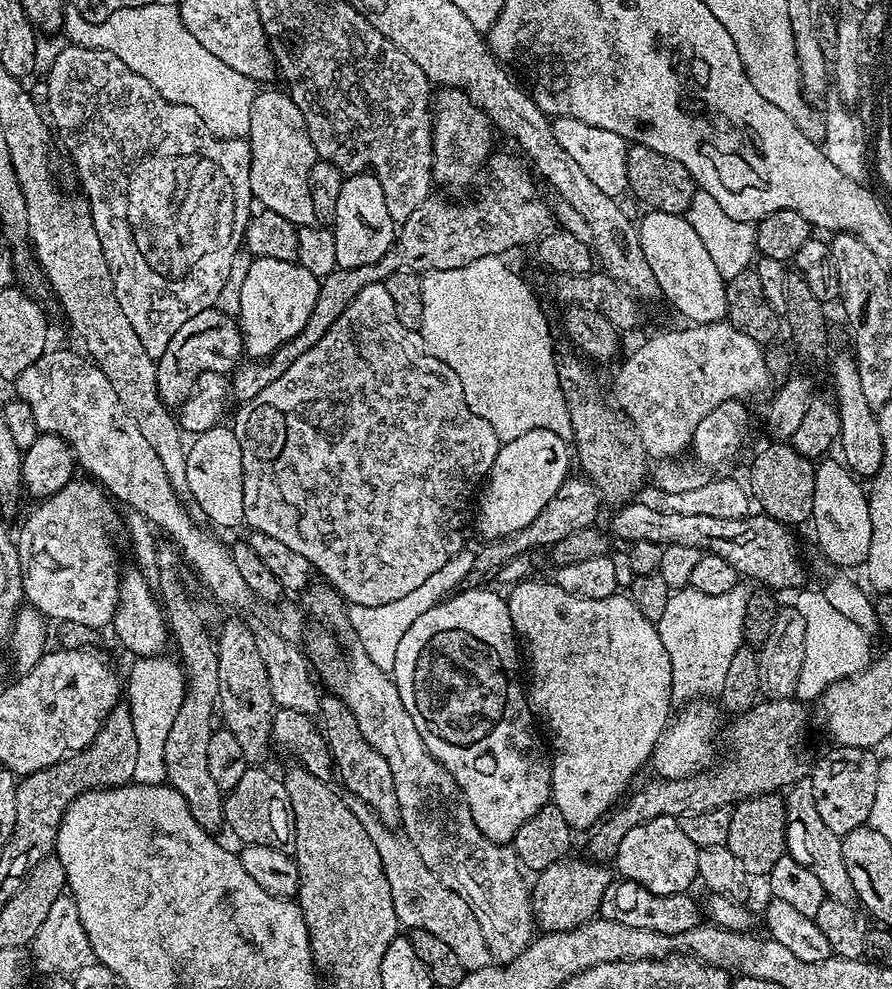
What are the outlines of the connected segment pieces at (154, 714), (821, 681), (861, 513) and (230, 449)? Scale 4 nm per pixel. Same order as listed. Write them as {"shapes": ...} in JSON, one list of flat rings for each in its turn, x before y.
{"shapes":[[[163,654,133,659,128,680,126,676,126,702,132,710,134,738,138,738,138,766,132,771,138,784,163,784,166,780,166,734,170,734,170,726,174,726,174,717,178,714,178,706,182,706,186,687,183,667,175,659,167,658]],[[805,590,799,591,794,600,794,607,805,619,806,625,806,656,802,662,796,696,802,702,809,702,808,700,819,699,821,693,834,682,863,671,868,666,872,654,869,635,830,606,823,591]],[[824,458,816,464,810,528,816,531,816,540,825,558,832,564,841,564,844,567,841,569,850,570,846,568,863,565,868,559,872,537,868,492,860,489,861,481,839,459,832,459]],[[219,424,208,431,199,433,189,445,187,456,187,481,190,483,191,494,198,506,202,507,205,519,222,528,240,526,244,518,242,502,242,470,241,444,235,431]]]}

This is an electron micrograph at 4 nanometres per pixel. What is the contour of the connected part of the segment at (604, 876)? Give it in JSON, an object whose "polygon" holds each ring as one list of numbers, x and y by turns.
{"polygon":[[572,859,542,870,535,877,536,884,534,880,531,885,532,916,544,932,574,930,587,920,597,919,602,894,606,894,608,887,614,883,613,873,608,873,603,863]]}

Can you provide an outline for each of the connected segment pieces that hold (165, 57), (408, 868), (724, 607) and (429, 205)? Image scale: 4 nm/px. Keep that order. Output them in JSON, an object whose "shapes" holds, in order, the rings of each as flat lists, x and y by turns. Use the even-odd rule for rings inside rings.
{"shapes":[[[153,2,150,6,118,10,99,22,85,20,75,6,68,6,64,10,62,32,72,44,118,54,134,74,142,74,142,78,146,78,146,82,150,82,168,103,190,106,214,135,223,140,247,137,250,106,254,106,258,84,210,54,183,24,175,3]],[[353,799,350,807,354,818,362,824,366,834,370,836,370,842,378,850,378,858,382,858,382,870,386,882,390,882,390,898,394,902,394,914,398,917,401,925,430,930,458,957,462,962,465,972,473,972,479,968,489,967,490,957,487,950,486,940,483,938,482,926,479,918,472,909,472,905,463,900,454,890,450,890,422,862,422,854,414,850,414,846,408,841,408,837,399,831,388,828,361,800]],[[691,586,683,589,684,624,656,624,670,654,672,663,672,699,700,700,703,696,719,697,722,682,726,682,726,670,736,651,742,647,744,640,744,615,748,605,749,589,737,586,726,594,707,594]],[[499,152,490,160,490,172,492,168,492,180,496,185,489,196,484,196,473,204,447,204,444,200,429,198,403,221,404,224,399,225,396,243,378,262,357,268,337,268,335,272,323,277,320,280,316,308,299,334,274,350,274,354,248,362,252,364,241,363,231,373,230,392,235,403,242,406,258,398,258,394,262,394,262,390,266,390,270,382,282,378,282,374,286,374,286,370,290,370,290,366,294,366,294,362,298,362,298,358,306,354,306,350,318,346,326,330,330,330,330,326,334,326,334,322,338,322,338,318,346,314,346,306,350,306,350,302,354,302,354,298,358,298,358,294,362,294,366,286,385,283,395,272,407,270,427,274,461,268,470,262,478,262,478,258,503,257,504,252,511,248,520,248,523,244,535,245,546,238,546,234,557,231,553,205,548,205,543,194,536,189,537,181,529,165,519,155,507,156,506,153]]]}

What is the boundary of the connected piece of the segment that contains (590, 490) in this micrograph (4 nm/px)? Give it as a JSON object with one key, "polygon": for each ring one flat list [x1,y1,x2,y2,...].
{"polygon":[[570,476,564,480,559,490,555,492,554,498,543,507,538,517,534,518,529,526,524,526,522,530,515,531,514,534,485,541,482,544,483,547,475,551,474,567,470,570,470,574,480,574,486,584,491,583,498,572,516,558,536,548,547,549,577,530,593,527,597,523,596,518,600,512,602,497,592,481,582,476,577,477]]}

